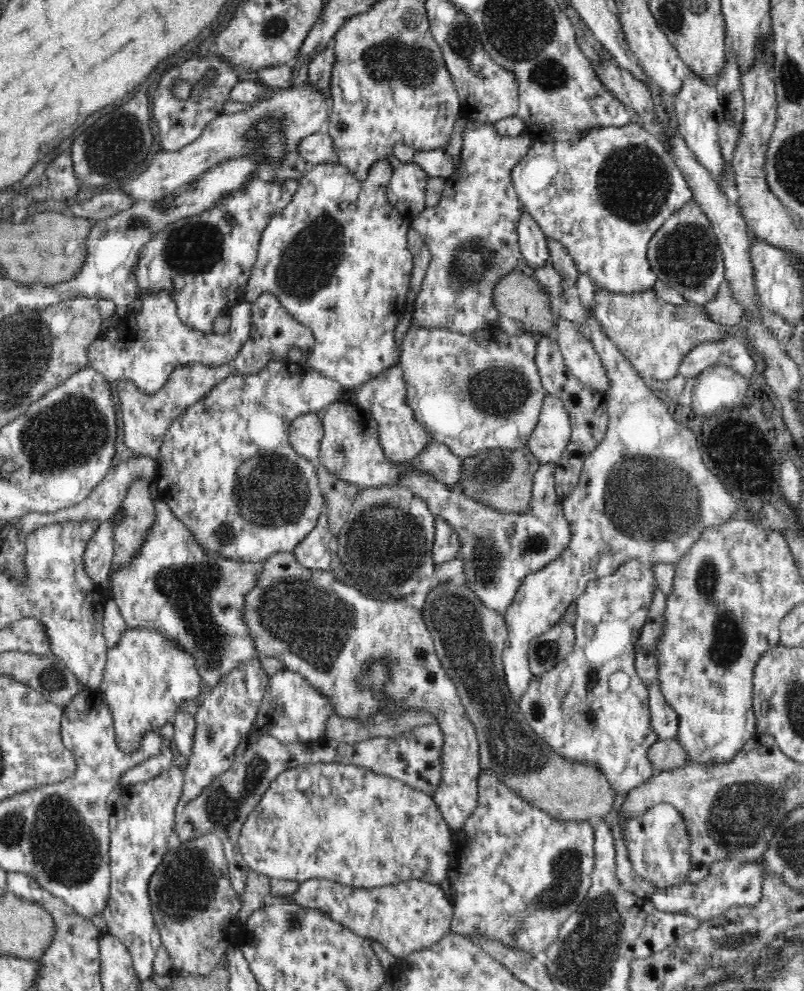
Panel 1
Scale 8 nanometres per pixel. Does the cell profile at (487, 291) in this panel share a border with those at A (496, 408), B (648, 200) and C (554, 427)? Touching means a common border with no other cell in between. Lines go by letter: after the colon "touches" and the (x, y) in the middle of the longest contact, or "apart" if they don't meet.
A: touches (450, 329)
B: touches (510, 175)
C: apart

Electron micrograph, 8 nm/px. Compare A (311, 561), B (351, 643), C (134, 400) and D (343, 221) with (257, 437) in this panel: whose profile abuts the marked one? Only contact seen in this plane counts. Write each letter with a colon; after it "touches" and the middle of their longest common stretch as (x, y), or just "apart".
A: touches (310, 529)
B: touches (277, 552)
C: touches (187, 408)
D: touches (326, 376)

